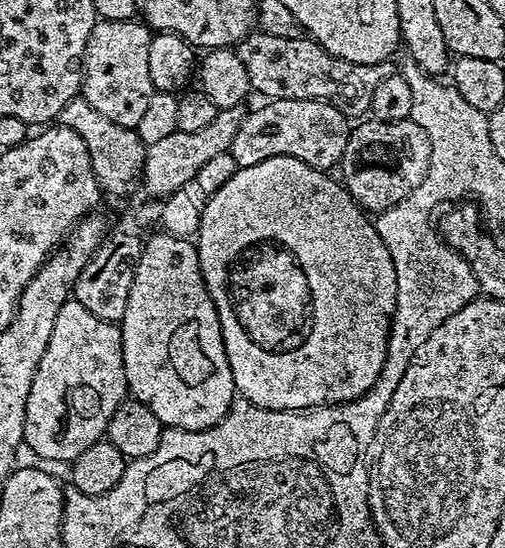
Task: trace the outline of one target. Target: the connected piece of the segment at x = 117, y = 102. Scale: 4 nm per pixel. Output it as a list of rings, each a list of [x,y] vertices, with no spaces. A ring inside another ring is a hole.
[[[107,18],[95,21],[88,36],[80,94],[100,116],[108,116],[112,124],[141,127],[150,110],[150,101],[156,98],[152,75],[148,72],[151,37],[152,31],[145,21]]]

